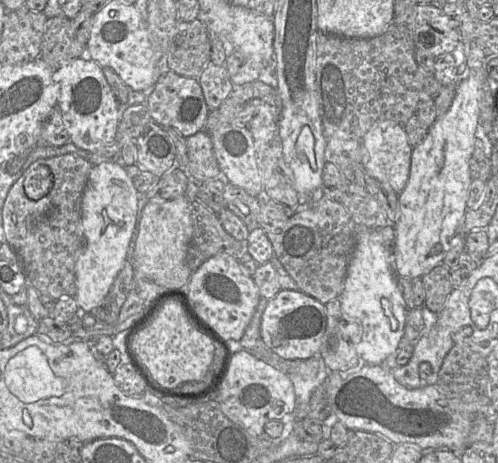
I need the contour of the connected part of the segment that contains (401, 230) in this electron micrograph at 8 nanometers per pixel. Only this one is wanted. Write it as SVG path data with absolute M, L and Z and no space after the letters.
M466 74L455 88L449 110L439 116L425 139L412 150L409 179L399 193L398 219L394 224L394 266L399 277L421 279L443 264L451 238L459 232L473 180L469 163L480 118L482 86L474 74Z

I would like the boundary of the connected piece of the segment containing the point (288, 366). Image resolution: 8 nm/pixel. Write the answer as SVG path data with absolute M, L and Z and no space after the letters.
M270 349L264 352L252 352L251 354L290 378L297 405L297 409L294 410L300 410L307 403L310 410L312 392L317 386L325 383L330 373L319 357L307 360L286 360Z

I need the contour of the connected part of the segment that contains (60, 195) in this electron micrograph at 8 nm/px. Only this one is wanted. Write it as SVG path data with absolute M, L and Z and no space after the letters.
M72 153L38 159L33 164L46 165L50 169L52 187L47 195L37 201L28 198L24 191L24 180L28 171L21 170L2 209L5 242L19 256L27 282L40 293L54 300L74 297L77 290L75 265L84 246L81 204L93 165Z

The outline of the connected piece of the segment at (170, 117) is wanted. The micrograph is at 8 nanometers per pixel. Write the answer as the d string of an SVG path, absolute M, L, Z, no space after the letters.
M167 70L148 91L146 103L152 120L164 128L172 127L184 137L203 131L209 114L198 79Z

